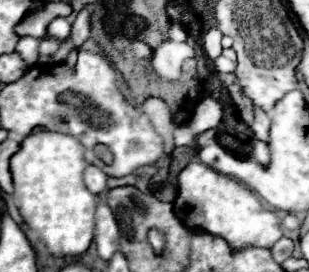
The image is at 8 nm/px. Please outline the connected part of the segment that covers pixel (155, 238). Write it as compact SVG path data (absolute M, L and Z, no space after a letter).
M150 229L148 241L150 241L154 253L156 253L156 255L162 255L162 251L164 251L164 233L158 231L158 229Z

